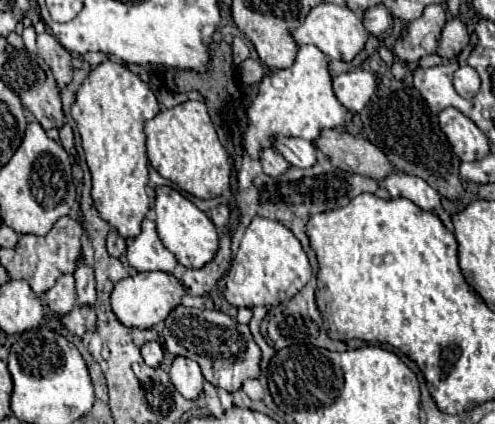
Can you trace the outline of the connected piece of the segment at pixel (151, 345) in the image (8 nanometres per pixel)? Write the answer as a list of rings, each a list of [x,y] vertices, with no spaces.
[[[148,342],[148,344],[142,346],[142,358],[152,368],[158,368],[160,366],[162,356],[164,356],[164,352],[162,352],[162,348],[160,348],[158,342]]]

